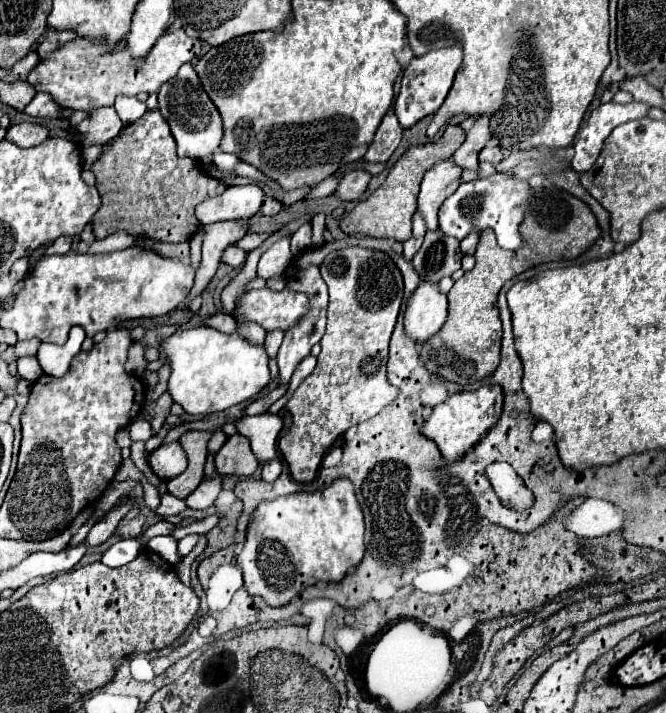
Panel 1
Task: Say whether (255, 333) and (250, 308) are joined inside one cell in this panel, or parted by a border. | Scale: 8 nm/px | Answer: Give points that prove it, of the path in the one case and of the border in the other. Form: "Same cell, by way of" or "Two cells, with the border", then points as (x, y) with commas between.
Two cells, with the border (236, 318), (240, 318), (242, 322), (258, 323), (259, 325), (261, 325), (261, 327), (263, 327), (263, 329), (265, 329), (266, 332)

